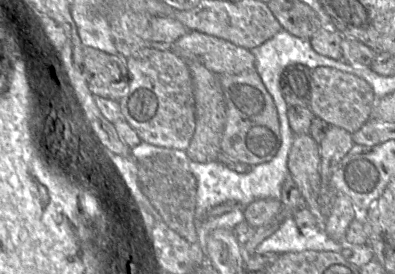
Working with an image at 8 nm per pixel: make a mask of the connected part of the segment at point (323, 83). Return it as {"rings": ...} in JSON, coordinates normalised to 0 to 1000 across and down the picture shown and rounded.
{"rings":[[[843,245],[792,252],[792,332],[785,401],[835,460],[861,464],[886,489],[906,478],[939,427],[952,354],[942,318],[916,285]]]}

